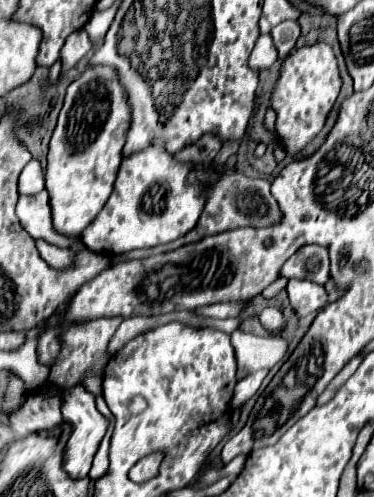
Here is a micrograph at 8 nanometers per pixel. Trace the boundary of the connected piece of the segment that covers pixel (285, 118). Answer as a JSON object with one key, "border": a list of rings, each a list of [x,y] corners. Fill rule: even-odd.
{"border":[[[327,43],[303,45],[283,59],[279,79],[271,95],[271,107],[277,111],[277,133],[285,141],[287,153],[299,153],[325,127],[329,111],[339,97],[341,85],[343,81],[339,75],[337,57]]]}

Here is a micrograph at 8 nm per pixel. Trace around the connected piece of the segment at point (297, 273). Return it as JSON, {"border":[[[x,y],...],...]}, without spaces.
{"border":[[[303,245],[281,267],[281,275],[287,279],[297,277],[297,279],[309,279],[313,283],[325,285],[329,281],[327,249],[319,245]]]}

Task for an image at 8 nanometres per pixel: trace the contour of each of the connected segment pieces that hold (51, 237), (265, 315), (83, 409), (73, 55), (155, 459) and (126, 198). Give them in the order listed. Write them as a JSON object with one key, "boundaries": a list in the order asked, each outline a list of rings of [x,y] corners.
{"boundaries":[[[[39,191],[35,195],[19,195],[17,203],[17,217],[23,225],[23,229],[33,237],[33,239],[47,239],[49,243],[57,247],[67,247],[71,239],[65,235],[55,233],[51,225],[51,209],[49,209],[49,195],[47,191]]],[[[265,307],[265,309],[261,311],[261,323],[263,323],[269,331],[277,331],[277,329],[281,329],[281,325],[283,325],[283,315],[281,315],[281,311],[275,311],[275,309]]],[[[81,385],[64,392],[62,397],[61,412],[63,419],[73,427],[73,433],[69,437],[69,443],[65,447],[65,459],[63,459],[63,469],[69,477],[73,479],[83,479],[89,475],[91,469],[91,461],[97,453],[97,447],[103,439],[103,435],[107,433],[109,421],[99,413],[97,405],[95,405],[95,397],[93,393],[87,392]]],[[[85,29],[73,31],[61,49],[61,75],[65,75],[89,49],[91,49],[91,41],[87,31]]],[[[149,453],[147,457],[139,459],[133,469],[129,471],[129,477],[137,477],[135,481],[145,481],[151,479],[159,473],[159,465],[163,461],[163,453]]],[[[159,145],[133,153],[123,159],[115,189],[105,203],[103,213],[83,229],[81,241],[87,249],[109,257],[127,253],[131,249],[163,245],[182,237],[197,223],[205,203],[201,187],[211,179],[213,177],[207,177],[203,167],[173,161],[173,157],[169,157]]]]}

